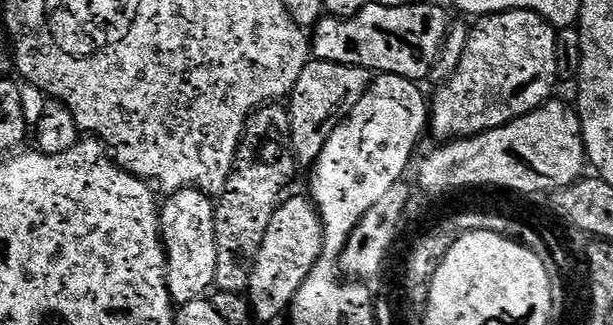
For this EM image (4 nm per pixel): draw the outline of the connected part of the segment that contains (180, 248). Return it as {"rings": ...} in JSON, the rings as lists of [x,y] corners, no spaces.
{"rings":[[[187,188],[185,190],[179,190],[172,192],[166,199],[165,203],[162,204],[160,208],[160,235],[163,239],[163,246],[167,251],[167,287],[170,290],[171,300],[174,304],[178,306],[183,306],[188,304],[189,301],[197,300],[202,298],[208,288],[211,289],[214,286],[216,277],[216,267],[217,267],[217,243],[216,243],[216,219],[215,219],[215,206],[212,198],[204,194],[203,191],[199,191],[195,188]]]}

